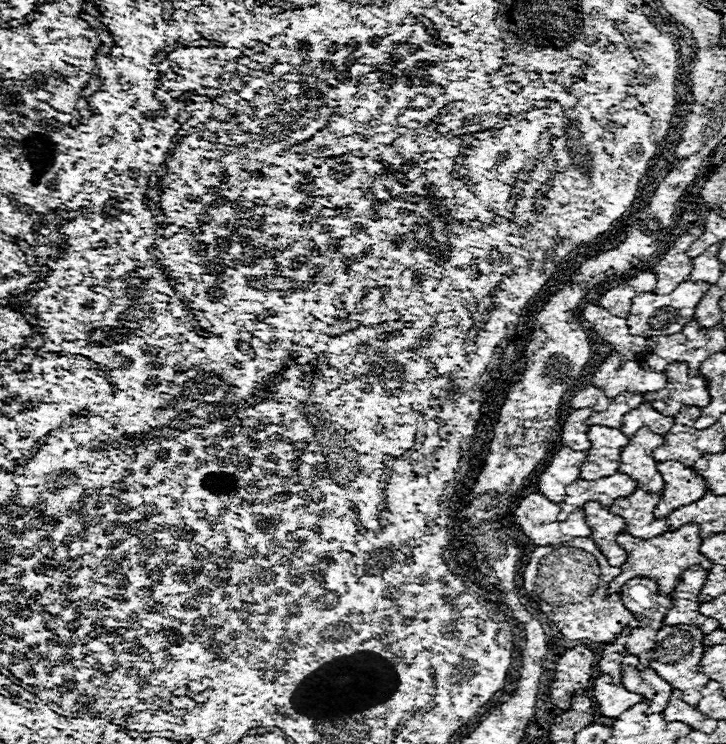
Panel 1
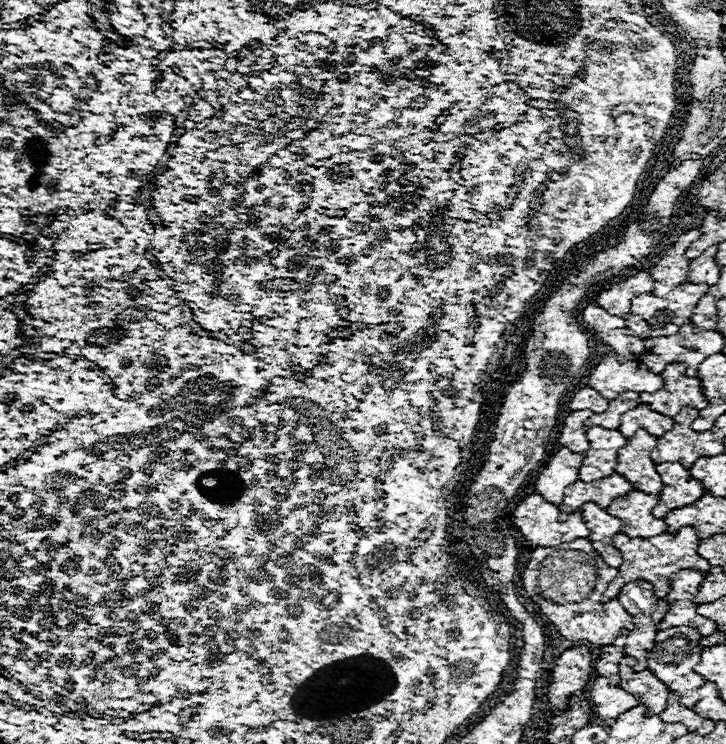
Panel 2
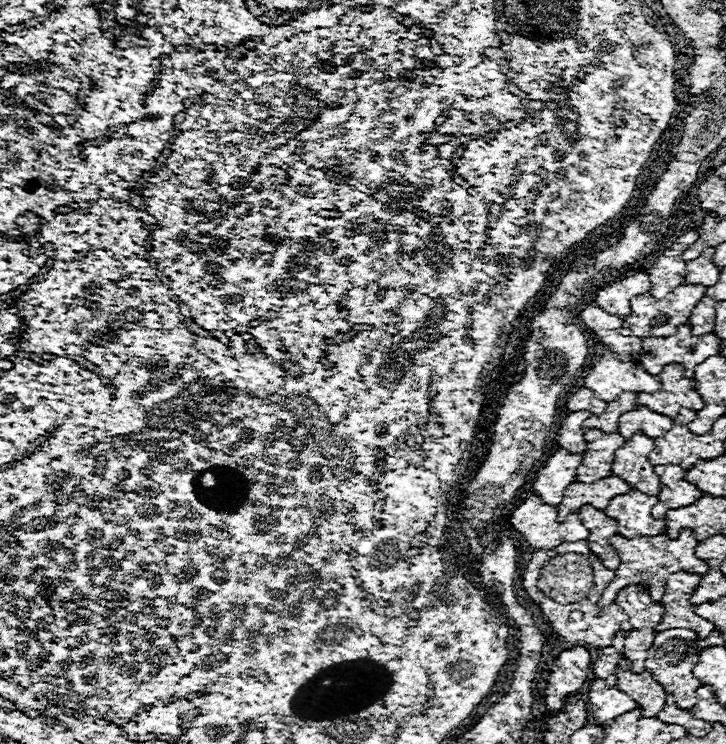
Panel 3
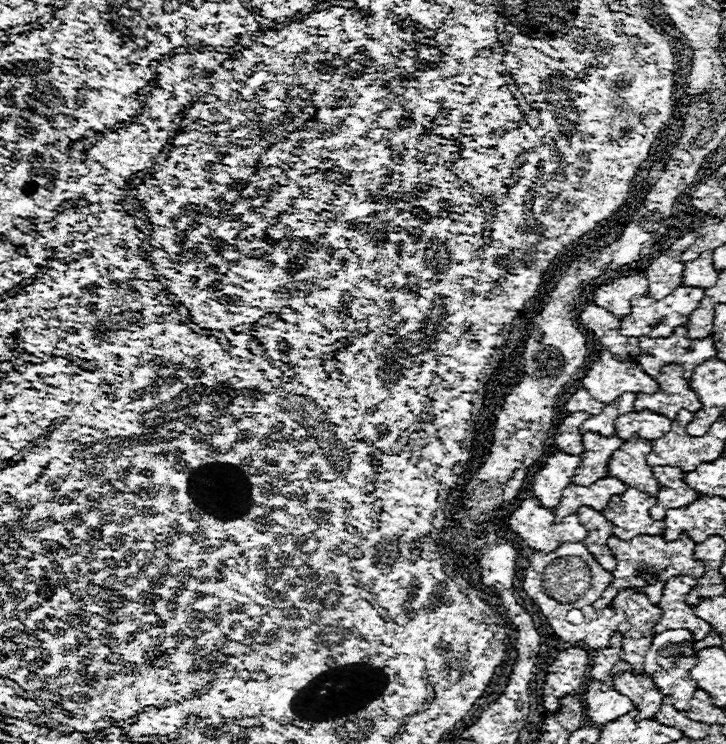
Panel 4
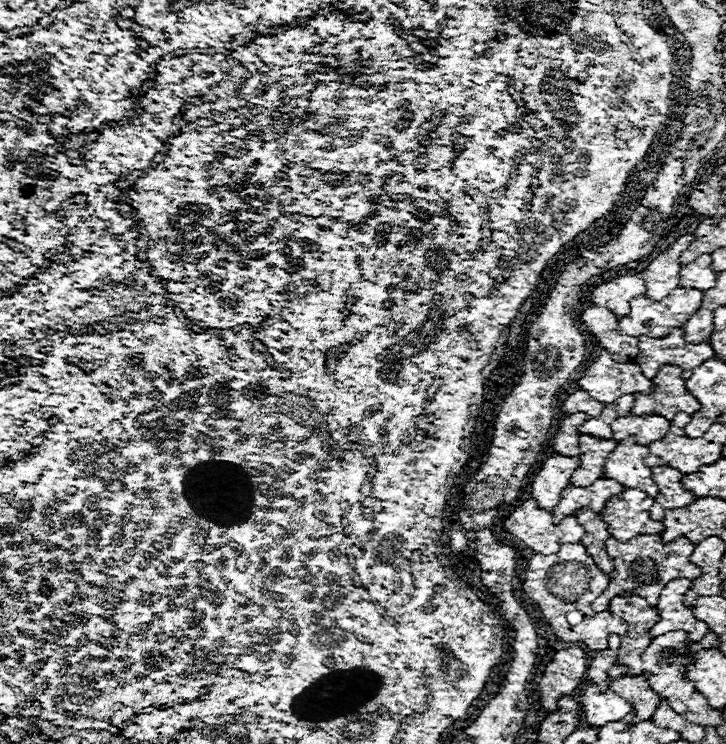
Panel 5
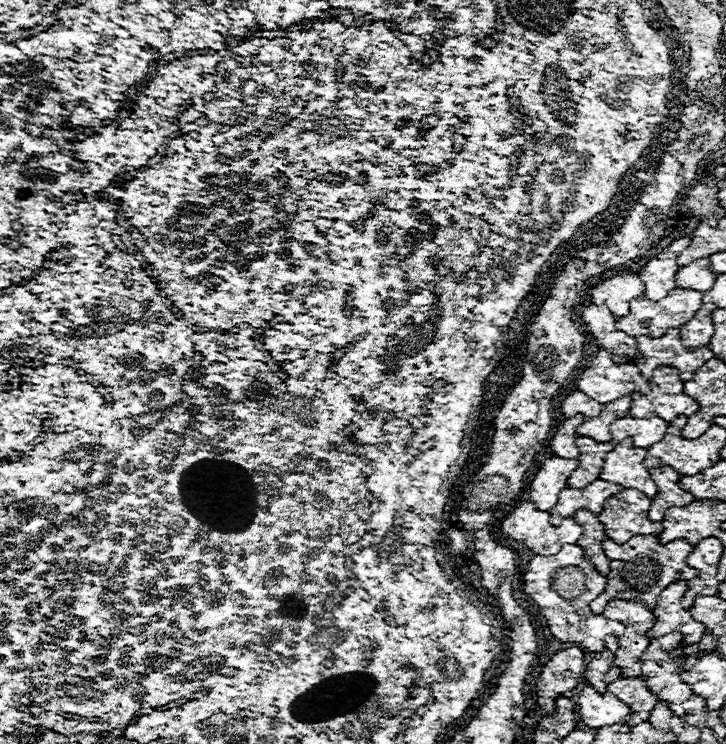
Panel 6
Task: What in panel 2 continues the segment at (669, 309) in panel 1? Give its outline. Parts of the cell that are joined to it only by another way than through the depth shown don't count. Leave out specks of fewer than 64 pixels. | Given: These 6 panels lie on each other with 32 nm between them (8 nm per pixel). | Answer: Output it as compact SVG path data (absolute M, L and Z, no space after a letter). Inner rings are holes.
M680 284L676 290L672 290L672 294L664 296L664 298L656 298L652 294L640 294L636 298L632 298L632 310L624 318L626 328L630 330L632 336L640 336L640 338L656 338L660 334L676 334L676 330L680 330L680 326L690 322L694 306L700 302L700 298L706 292L708 292L708 286L704 286L704 284Z

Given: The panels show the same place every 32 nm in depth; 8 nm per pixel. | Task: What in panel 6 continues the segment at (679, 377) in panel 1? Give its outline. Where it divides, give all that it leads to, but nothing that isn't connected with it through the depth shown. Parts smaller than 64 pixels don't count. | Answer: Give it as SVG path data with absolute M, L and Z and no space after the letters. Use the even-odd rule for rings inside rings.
M660 366L648 382L650 394L632 394L632 408L628 410L632 418L658 416L672 422L678 414L692 416L698 410L698 404L684 394L684 384L678 378L678 370Z

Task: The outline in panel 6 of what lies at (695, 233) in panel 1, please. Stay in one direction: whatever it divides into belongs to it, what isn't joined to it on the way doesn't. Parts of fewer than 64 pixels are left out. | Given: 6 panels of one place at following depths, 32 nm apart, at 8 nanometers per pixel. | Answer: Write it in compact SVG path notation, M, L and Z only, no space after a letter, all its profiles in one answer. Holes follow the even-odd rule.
M678 238L674 240L664 252L660 252L656 258L652 258L640 272L638 278L644 282L644 298L658 302L660 298L668 296L670 290L676 288L674 276L678 272L676 258L684 248L690 246L690 238Z

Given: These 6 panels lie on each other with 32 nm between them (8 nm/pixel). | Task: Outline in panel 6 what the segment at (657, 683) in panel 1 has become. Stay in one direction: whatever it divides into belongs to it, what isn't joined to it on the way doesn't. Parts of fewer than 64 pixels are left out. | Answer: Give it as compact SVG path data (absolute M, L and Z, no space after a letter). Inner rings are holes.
M618 678L608 684L606 690L620 698L626 706L630 706L628 726L636 726L636 722L648 720L650 710L658 704L658 698L648 692L646 682L642 678Z

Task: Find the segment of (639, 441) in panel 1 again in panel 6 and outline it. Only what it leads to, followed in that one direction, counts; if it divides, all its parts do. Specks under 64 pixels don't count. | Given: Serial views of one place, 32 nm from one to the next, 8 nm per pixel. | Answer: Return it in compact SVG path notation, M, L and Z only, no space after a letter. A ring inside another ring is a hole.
M630 440L618 442L606 454L600 480L608 480L622 488L636 488L642 494L648 494L648 498L654 498L658 494L656 484L650 480L648 470L642 466L646 452L648 450L644 448L632 448Z

